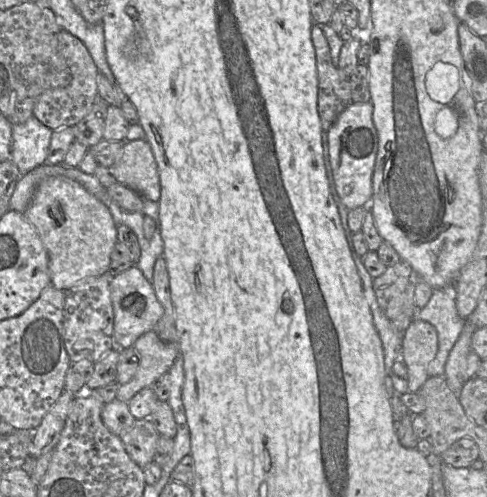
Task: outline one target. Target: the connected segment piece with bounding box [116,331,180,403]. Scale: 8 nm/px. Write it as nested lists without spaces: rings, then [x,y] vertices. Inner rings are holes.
[[[155,331],[138,338],[133,348],[140,356],[140,365],[134,377],[119,387],[117,400],[128,403],[141,389],[153,387],[180,356],[177,343],[163,341]]]

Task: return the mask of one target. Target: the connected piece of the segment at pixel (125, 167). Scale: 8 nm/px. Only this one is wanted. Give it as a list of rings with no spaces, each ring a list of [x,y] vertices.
[[[147,139],[123,142],[121,159],[114,166],[118,183],[137,192],[144,200],[159,203],[159,170],[150,144]]]

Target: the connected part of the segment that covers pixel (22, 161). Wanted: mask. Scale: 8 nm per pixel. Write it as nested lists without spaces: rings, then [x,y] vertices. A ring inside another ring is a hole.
[[[35,116],[13,125],[13,162],[21,176],[46,163],[53,131]]]

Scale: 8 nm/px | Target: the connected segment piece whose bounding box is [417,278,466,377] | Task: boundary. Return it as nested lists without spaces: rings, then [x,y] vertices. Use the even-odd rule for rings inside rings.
[[[457,278],[453,284],[450,284],[443,288],[434,289],[433,295],[430,298],[427,305],[423,307],[421,310],[418,310],[418,313],[417,313],[417,318],[430,323],[436,329],[437,336],[438,336],[438,351],[437,351],[436,357],[428,365],[429,377],[431,376],[443,376],[444,377],[445,366],[446,366],[446,362],[448,360],[450,351],[452,350],[459,336],[461,335],[463,328],[466,324],[466,321],[459,316],[458,311],[457,311],[456,286],[455,286],[456,281],[457,281]]]

